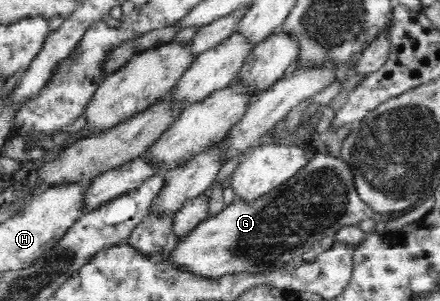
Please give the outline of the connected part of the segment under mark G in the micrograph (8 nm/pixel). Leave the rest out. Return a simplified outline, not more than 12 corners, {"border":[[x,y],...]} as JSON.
{"border":[[334,152],[209,215],[159,260],[218,280],[292,265],[376,216]]}

